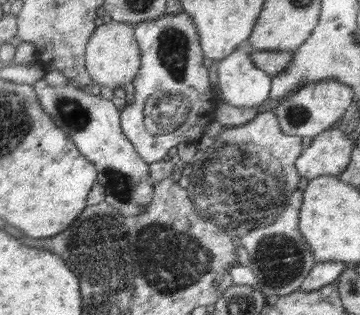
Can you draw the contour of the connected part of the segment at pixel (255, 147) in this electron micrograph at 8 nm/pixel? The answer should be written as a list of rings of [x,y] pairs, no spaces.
[[[272,111],[259,114],[247,124],[224,128],[203,158],[193,164],[188,186],[191,200],[212,224],[235,227],[241,234],[263,228],[282,214],[290,196],[298,190],[301,174],[297,160],[303,151],[302,137],[283,132]]]

